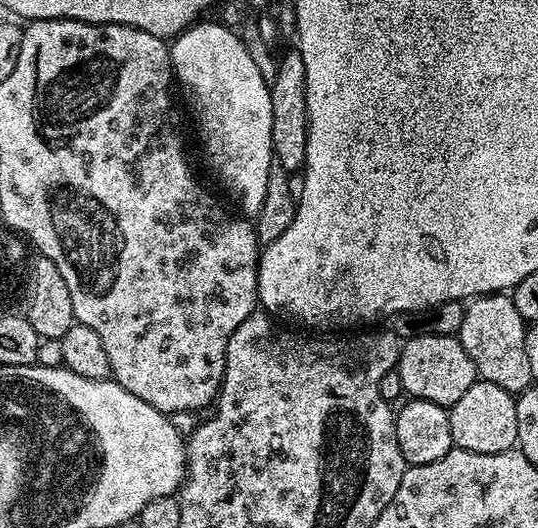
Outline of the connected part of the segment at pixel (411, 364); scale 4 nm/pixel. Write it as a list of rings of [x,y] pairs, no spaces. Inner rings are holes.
[[[417,336],[414,340],[404,341],[395,372],[401,375],[400,387],[410,397],[446,406],[459,402],[478,379],[467,350],[463,350],[456,336]]]

